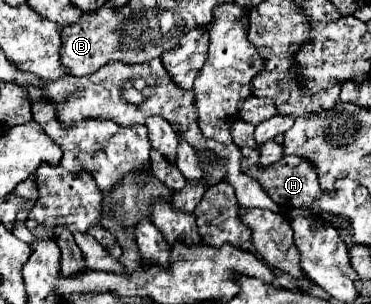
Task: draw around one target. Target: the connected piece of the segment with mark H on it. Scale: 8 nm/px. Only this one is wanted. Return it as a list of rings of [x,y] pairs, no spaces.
[[[235,120],[231,126],[231,136],[233,136],[235,144],[239,144],[239,148],[243,150],[243,172],[251,174],[251,178],[255,178],[263,186],[263,190],[267,190],[269,198],[273,198],[279,206],[283,206],[283,210],[311,208],[311,204],[321,196],[315,166],[311,166],[311,162],[301,156],[283,156],[279,162],[275,162],[271,166],[261,166],[259,164],[261,144],[255,144],[253,132],[255,132],[255,126],[251,122]]]

